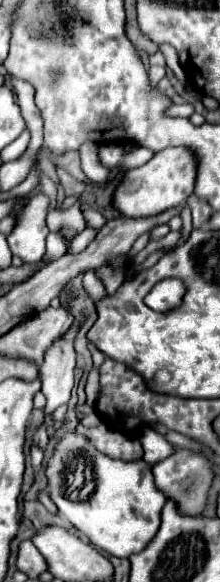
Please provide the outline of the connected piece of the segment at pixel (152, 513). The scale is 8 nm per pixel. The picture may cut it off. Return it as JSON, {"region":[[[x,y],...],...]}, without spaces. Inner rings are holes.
{"region":[[[65,432],[45,466],[47,492],[55,502],[61,516],[65,516],[77,530],[81,530],[93,546],[117,556],[129,558],[141,552],[157,534],[161,524],[161,508],[165,496],[157,490],[153,482],[151,464],[143,458],[139,460],[119,460],[95,450],[79,432]],[[89,468],[93,470],[93,492],[89,492]]]}

